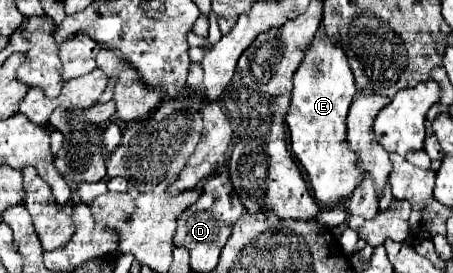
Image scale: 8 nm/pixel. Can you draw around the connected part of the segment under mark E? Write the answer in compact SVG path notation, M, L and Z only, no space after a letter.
M320 25L294 73L294 89L284 123L290 133L290 149L308 173L314 197L322 207L346 201L362 179L358 153L346 145L346 115L354 93L356 85L346 53L340 41L328 37Z

